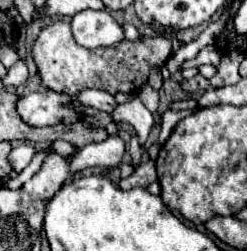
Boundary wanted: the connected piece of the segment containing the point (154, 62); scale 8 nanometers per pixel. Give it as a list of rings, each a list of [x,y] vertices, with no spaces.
[[[57,20],[51,26],[45,26],[31,50],[31,56],[39,70],[41,84],[49,90],[67,96],[77,96],[77,92],[87,88],[105,90],[113,96],[119,92],[135,94],[147,82],[151,68],[165,66],[171,54],[173,54],[171,40],[165,36],[141,36],[139,40],[123,40],[121,44],[109,48],[87,50],[73,40],[69,22],[65,20]]]

